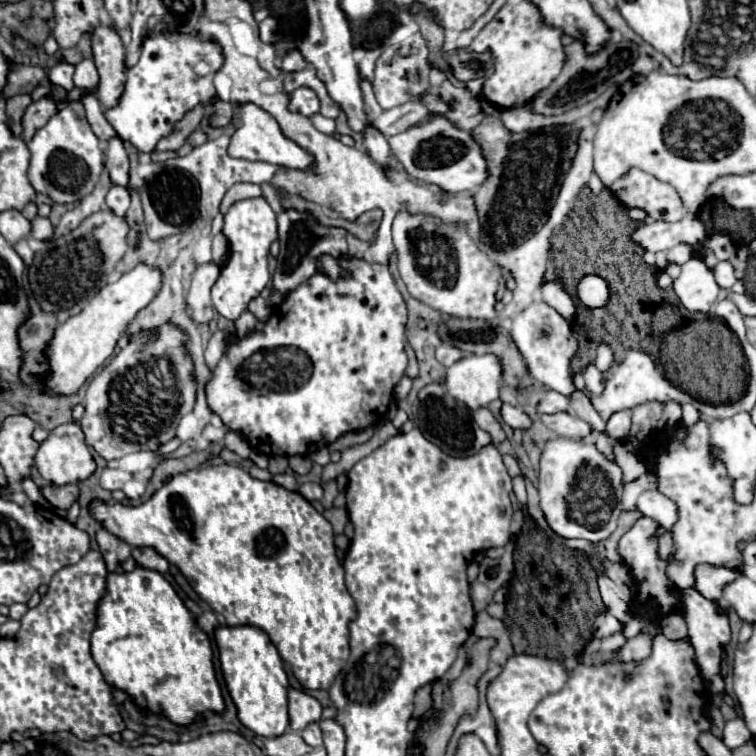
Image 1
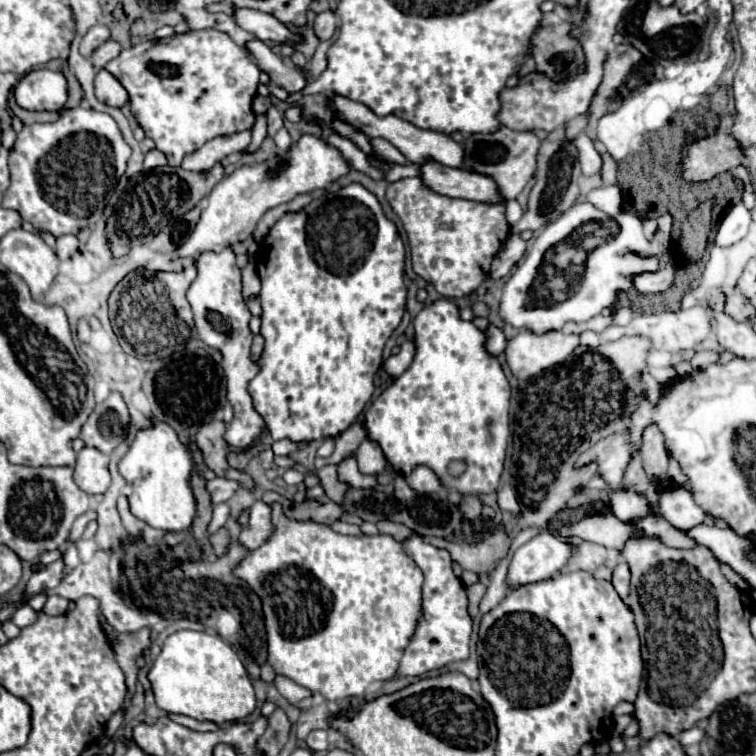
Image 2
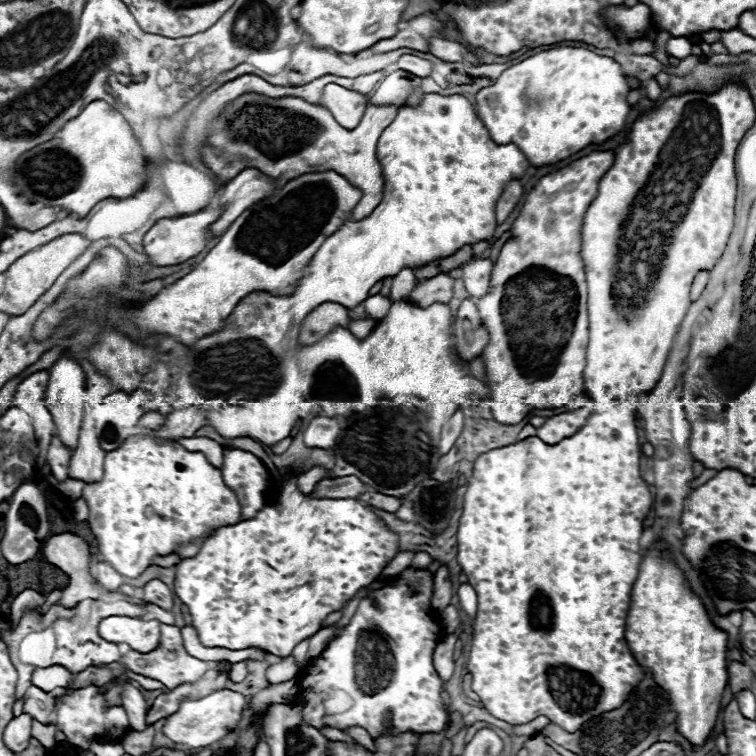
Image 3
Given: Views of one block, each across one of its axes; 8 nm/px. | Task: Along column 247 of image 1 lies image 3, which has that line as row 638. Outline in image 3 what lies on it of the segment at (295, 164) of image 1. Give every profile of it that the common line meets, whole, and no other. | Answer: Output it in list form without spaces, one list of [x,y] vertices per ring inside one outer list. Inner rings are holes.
[[[108,616],[100,620],[98,632],[108,642],[128,642],[138,652],[150,652],[160,642],[160,622],[130,618],[130,616]]]

